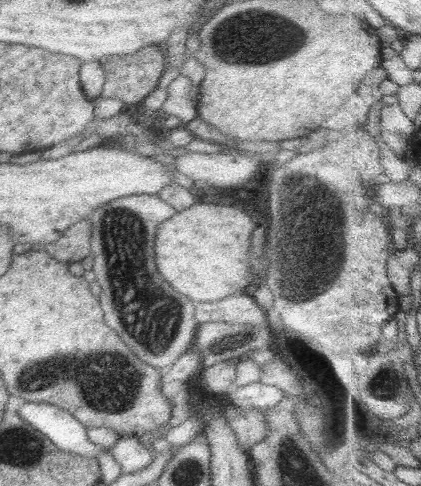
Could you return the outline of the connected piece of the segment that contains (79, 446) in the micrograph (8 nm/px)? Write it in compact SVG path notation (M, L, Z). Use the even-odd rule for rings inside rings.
M27 402L18 412L33 428L49 437L61 450L84 457L109 453L110 448L94 445L87 438L87 428L67 410L51 404Z

